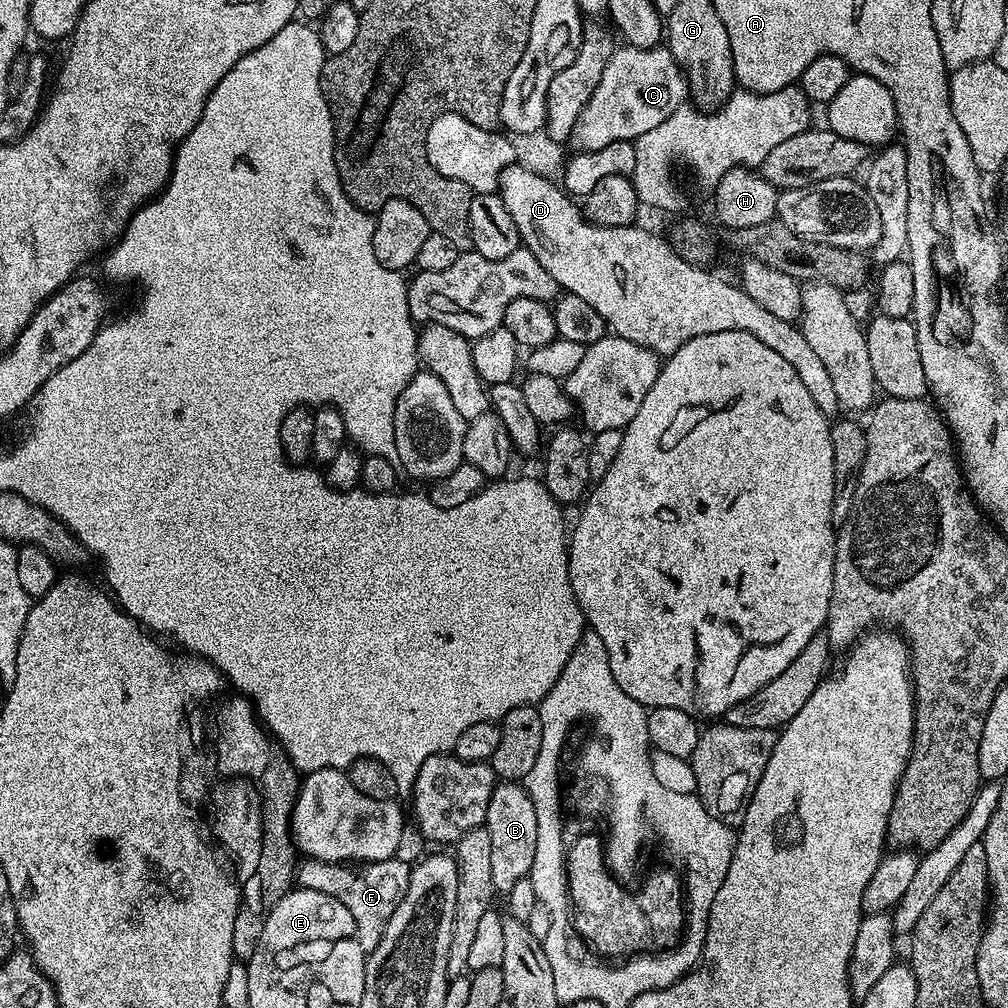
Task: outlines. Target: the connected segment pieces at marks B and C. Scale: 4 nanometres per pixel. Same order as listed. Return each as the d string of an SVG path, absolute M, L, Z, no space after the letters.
M500 782L490 794L486 806L486 818L483 827L490 834L490 878L494 882L497 893L506 894L514 882L525 879L534 866L534 846L538 844L538 814L534 814L534 802L530 798L527 787L520 782Z
M667 46L617 47L610 54L610 62L606 62L606 70L602 70L602 79L598 81L598 86L594 86L594 94L590 94L590 102L586 102L582 114L578 114L578 120L574 122L570 137L571 143L576 143L575 147L579 151L593 152L602 150L602 146L610 146L614 142L623 140L634 142L642 134L646 134L662 122L666 122L666 118L670 118L670 114L674 114L674 110L678 110L678 106L685 103L688 95L688 80Z

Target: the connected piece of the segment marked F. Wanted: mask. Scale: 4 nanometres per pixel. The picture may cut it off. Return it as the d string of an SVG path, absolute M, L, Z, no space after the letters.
M308 858L298 868L298 884L302 888L313 888L319 892L330 894L354 914L356 923L356 937L358 946L362 946L364 953L370 953L378 946L382 934L386 930L386 922L390 922L390 914L402 902L410 882L409 865L398 859L373 860L361 872L355 872L355 867L345 866L340 862L329 862Z

